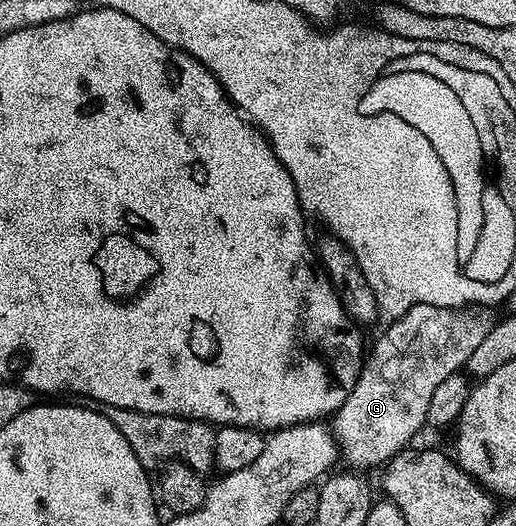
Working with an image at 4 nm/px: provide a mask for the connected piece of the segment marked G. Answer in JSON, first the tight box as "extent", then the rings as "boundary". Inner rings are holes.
{"extent":[332,304,492,468],"boundary":[[[416,304],[412,308],[408,308],[408,312],[404,312],[401,316],[399,316],[399,318],[393,319],[393,321],[389,323],[391,326],[388,327],[387,330],[384,331],[383,334],[380,335],[379,338],[375,340],[374,347],[372,347],[371,350],[369,347],[368,353],[365,355],[364,361],[362,363],[362,371],[358,373],[358,379],[356,380],[356,384],[352,388],[352,392],[348,396],[348,400],[344,400],[344,404],[342,405],[342,407],[340,407],[340,409],[336,411],[336,413],[333,415],[332,418],[332,433],[334,436],[334,440],[335,442],[338,443],[340,447],[340,454],[341,457],[344,459],[344,462],[346,458],[347,464],[350,465],[347,467],[358,468],[354,466],[378,466],[378,465],[379,465],[378,467],[381,467],[383,464],[389,462],[390,459],[393,458],[395,454],[399,454],[401,450],[407,449],[407,447],[409,447],[411,443],[413,443],[410,441],[412,441],[413,438],[417,436],[418,429],[420,428],[423,429],[423,427],[426,426],[426,417],[428,416],[428,403],[432,401],[432,392],[436,392],[437,386],[440,383],[442,383],[442,381],[448,380],[448,376],[452,376],[453,374],[459,373],[459,371],[461,371],[463,367],[465,367],[466,361],[468,360],[468,356],[472,356],[472,352],[476,352],[476,347],[478,347],[479,344],[481,344],[481,342],[484,341],[484,336],[488,336],[488,332],[490,331],[490,327],[492,325],[492,317],[490,318],[490,314],[486,310],[474,310],[471,312],[471,314],[462,314],[462,313],[466,313],[466,312],[459,312],[457,309],[448,306],[433,306],[432,304]]]}

